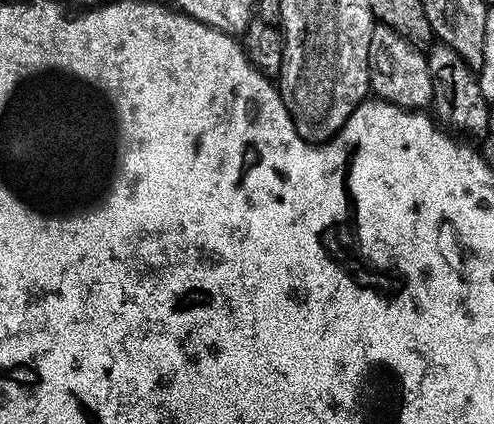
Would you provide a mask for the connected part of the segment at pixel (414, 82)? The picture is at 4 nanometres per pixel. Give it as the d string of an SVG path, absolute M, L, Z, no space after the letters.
M378 24L372 32L372 44L368 44L368 60L370 61L370 89L381 101L391 102L393 106L401 106L411 112L421 111L433 103L432 76L428 72L426 54L419 47L404 40L387 26Z

